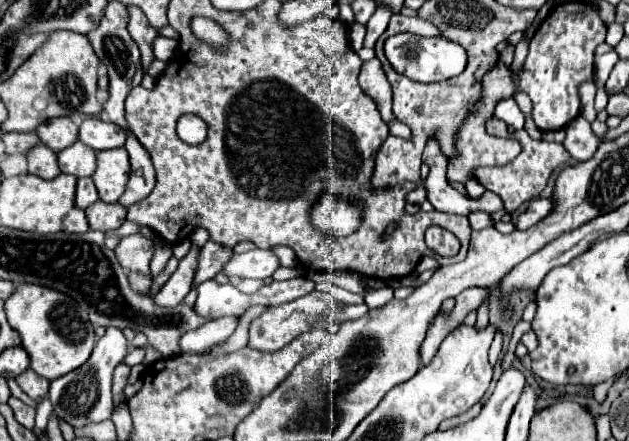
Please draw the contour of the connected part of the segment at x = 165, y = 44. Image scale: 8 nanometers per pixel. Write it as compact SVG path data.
M157 35L155 41L153 41L153 53L161 61L171 61L173 55L177 53L177 41L175 39L167 39L163 35Z

